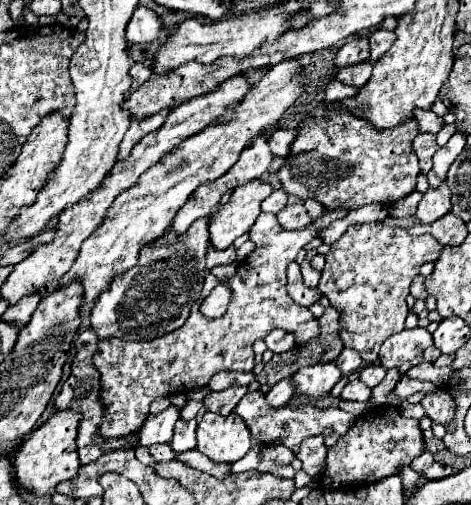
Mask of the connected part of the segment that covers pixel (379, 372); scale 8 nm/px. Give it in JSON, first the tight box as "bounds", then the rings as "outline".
{"bounds":[359,365,387,389],"outline":[[[367,365],[359,375],[361,375],[361,381],[373,389],[375,385],[379,385],[383,381],[383,377],[387,375],[387,369],[381,365]]]}

